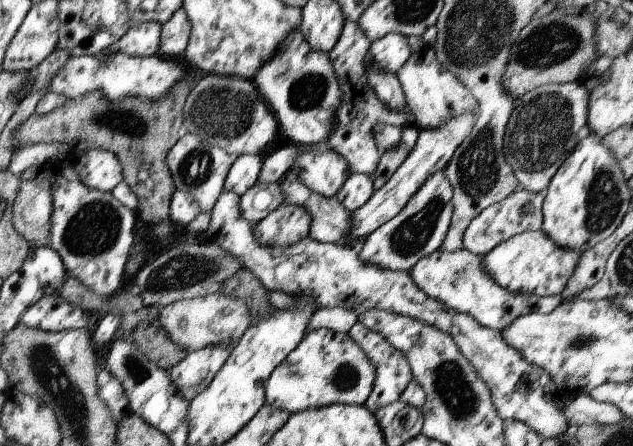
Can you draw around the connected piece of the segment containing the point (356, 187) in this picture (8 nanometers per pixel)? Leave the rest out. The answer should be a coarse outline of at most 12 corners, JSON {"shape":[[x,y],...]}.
{"shape":[[351,172],[335,197],[347,210],[374,192],[371,176]]}

